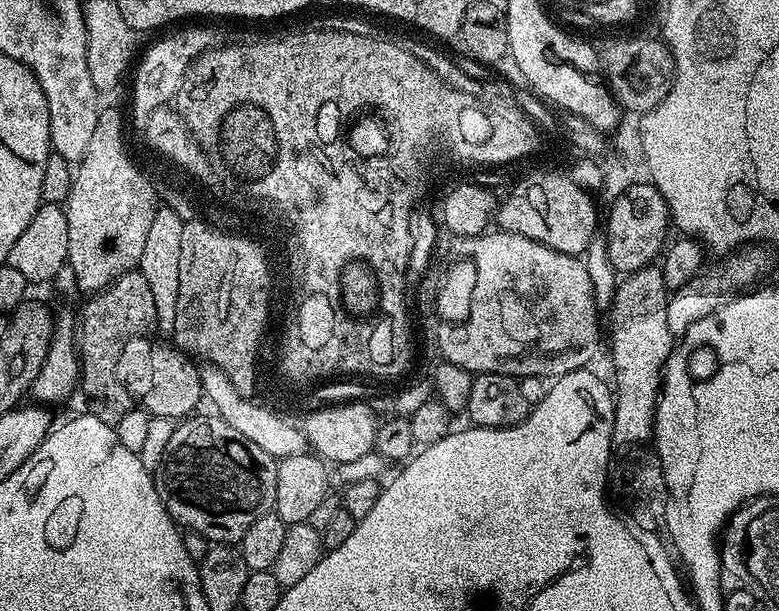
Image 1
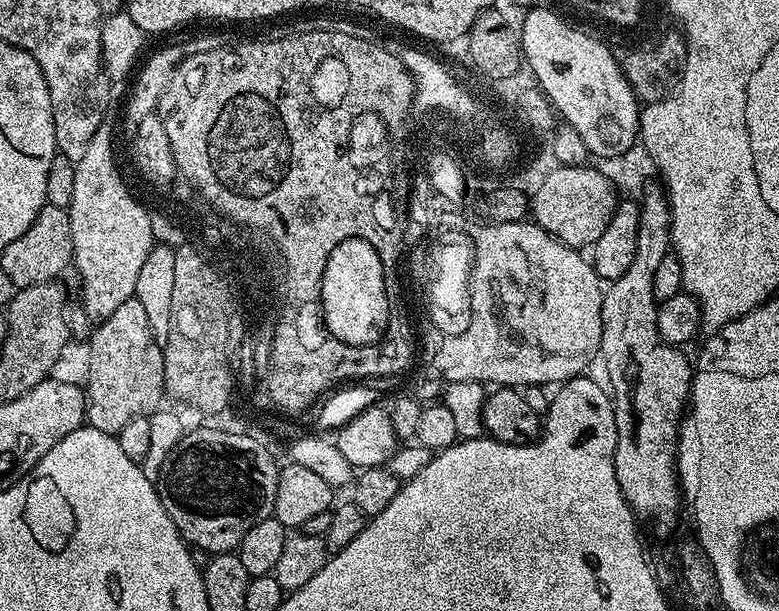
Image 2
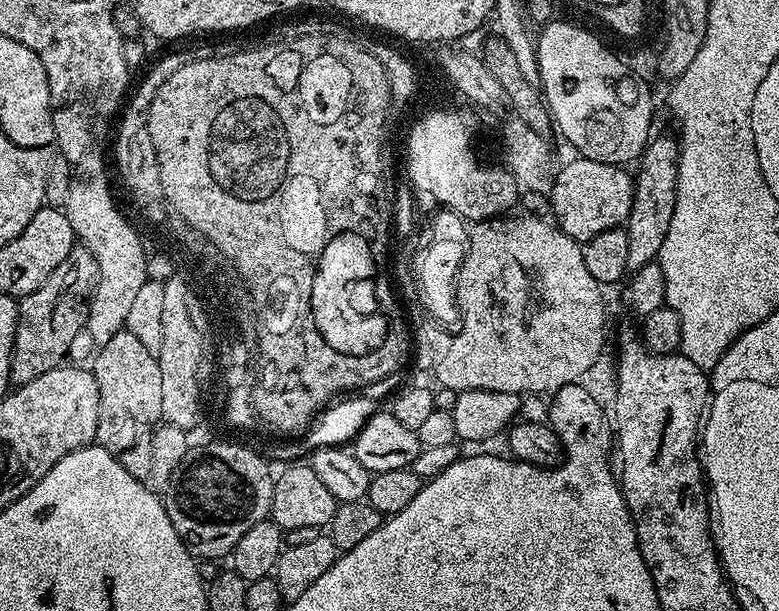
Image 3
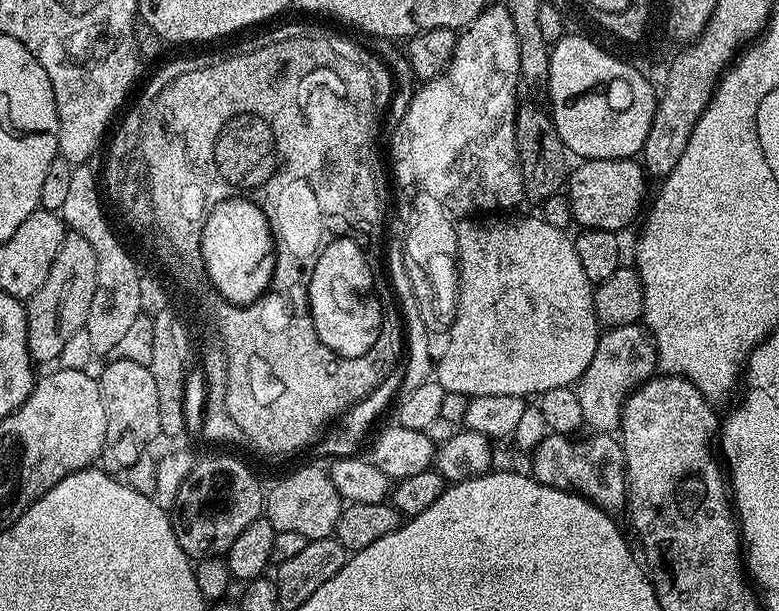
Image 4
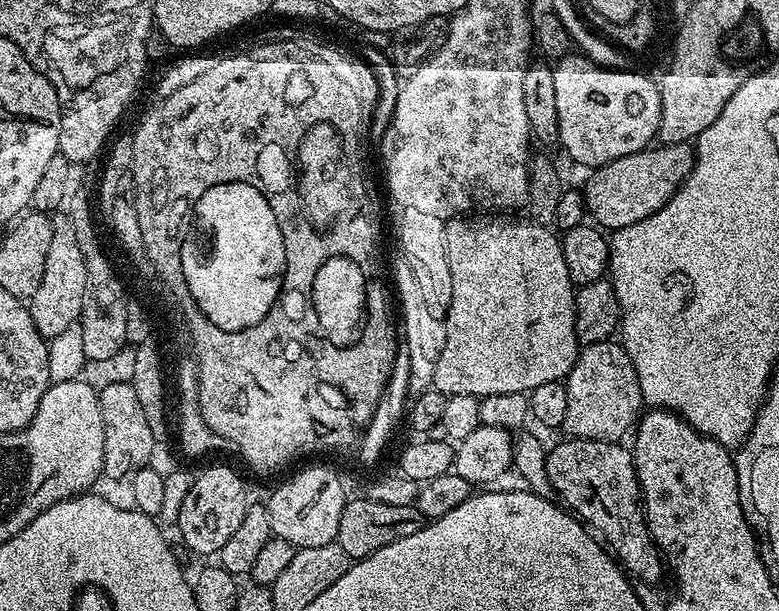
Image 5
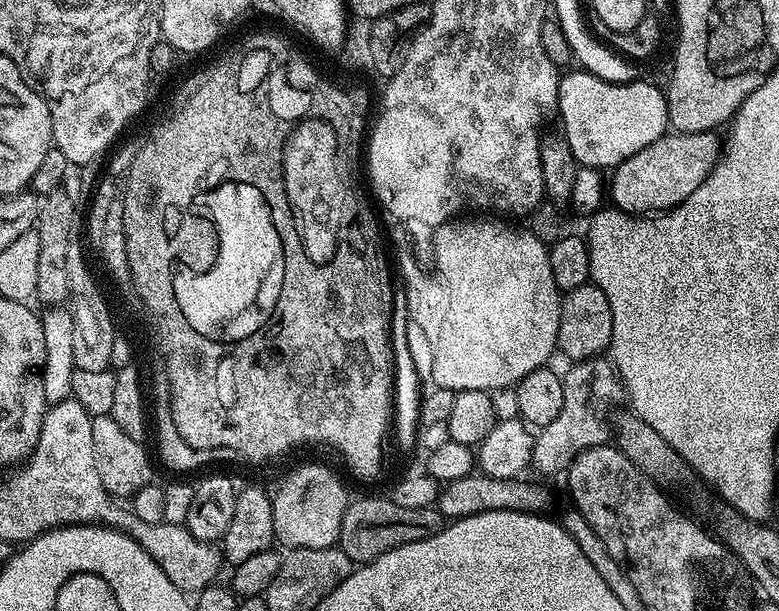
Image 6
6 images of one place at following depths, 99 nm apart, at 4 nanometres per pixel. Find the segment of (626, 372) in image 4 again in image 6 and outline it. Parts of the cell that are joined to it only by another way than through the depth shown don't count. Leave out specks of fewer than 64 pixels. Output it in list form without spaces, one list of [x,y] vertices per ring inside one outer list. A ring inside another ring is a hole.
[[[593,358],[591,360],[578,360],[567,365],[568,373],[563,373],[562,379],[562,410],[558,413],[558,418],[550,422],[545,428],[539,429],[535,433],[535,444],[533,446],[533,456],[531,467],[537,468],[540,472],[560,472],[563,473],[582,454],[582,450],[590,450],[599,444],[609,443],[610,440],[610,416],[608,420],[608,408],[615,406],[622,400],[622,385],[620,376],[616,372],[616,367],[608,358]]]

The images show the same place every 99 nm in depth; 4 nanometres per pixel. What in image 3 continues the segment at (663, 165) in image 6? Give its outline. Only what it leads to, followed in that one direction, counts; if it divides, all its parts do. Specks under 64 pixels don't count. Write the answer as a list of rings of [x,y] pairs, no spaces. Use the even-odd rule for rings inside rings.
[[[575,158],[560,173],[555,174],[550,184],[552,216],[555,223],[567,236],[578,241],[594,238],[602,230],[619,228],[630,214],[634,176],[627,167],[606,162],[594,162]]]

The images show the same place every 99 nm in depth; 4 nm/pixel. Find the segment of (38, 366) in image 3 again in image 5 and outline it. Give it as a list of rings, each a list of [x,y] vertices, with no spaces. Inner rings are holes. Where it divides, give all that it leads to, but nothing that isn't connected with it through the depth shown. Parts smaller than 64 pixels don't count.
[[[67,214],[52,216],[54,238],[50,238],[50,254],[46,257],[46,271],[42,273],[42,282],[34,290],[28,304],[28,313],[34,318],[38,334],[51,338],[62,334],[66,326],[77,323],[84,305],[84,296],[88,293],[88,275],[82,250],[78,247],[78,238],[74,234],[74,222]]]

